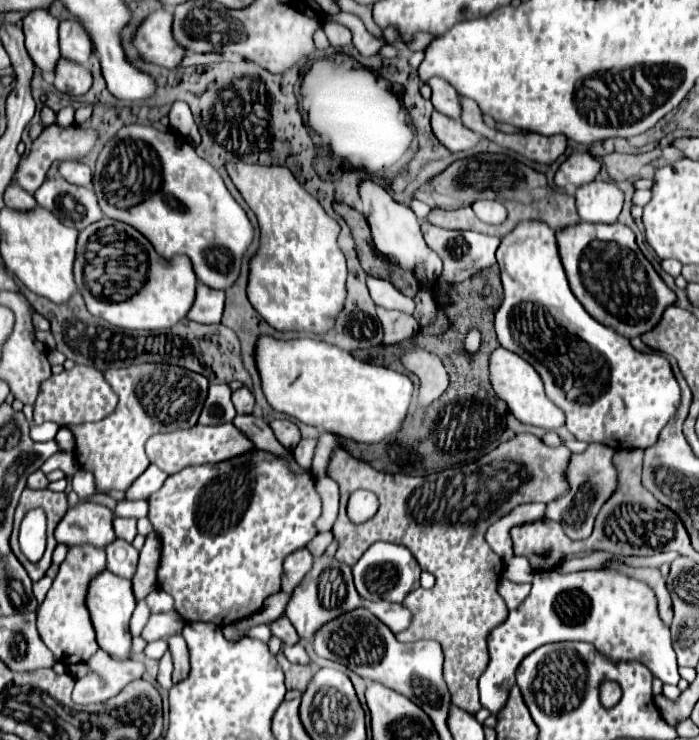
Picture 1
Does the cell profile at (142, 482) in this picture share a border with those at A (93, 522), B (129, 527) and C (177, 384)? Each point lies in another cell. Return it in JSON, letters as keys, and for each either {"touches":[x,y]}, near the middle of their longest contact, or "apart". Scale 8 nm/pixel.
{"A":"apart","B":"apart","C":{"touches":[137,478]}}

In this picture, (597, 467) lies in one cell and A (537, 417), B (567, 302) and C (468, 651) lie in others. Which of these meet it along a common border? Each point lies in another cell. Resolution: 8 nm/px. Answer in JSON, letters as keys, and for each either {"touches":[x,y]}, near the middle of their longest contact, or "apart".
{"A":"apart","B":{"touches":[603,444]},"C":{"touches":[566,481]}}

